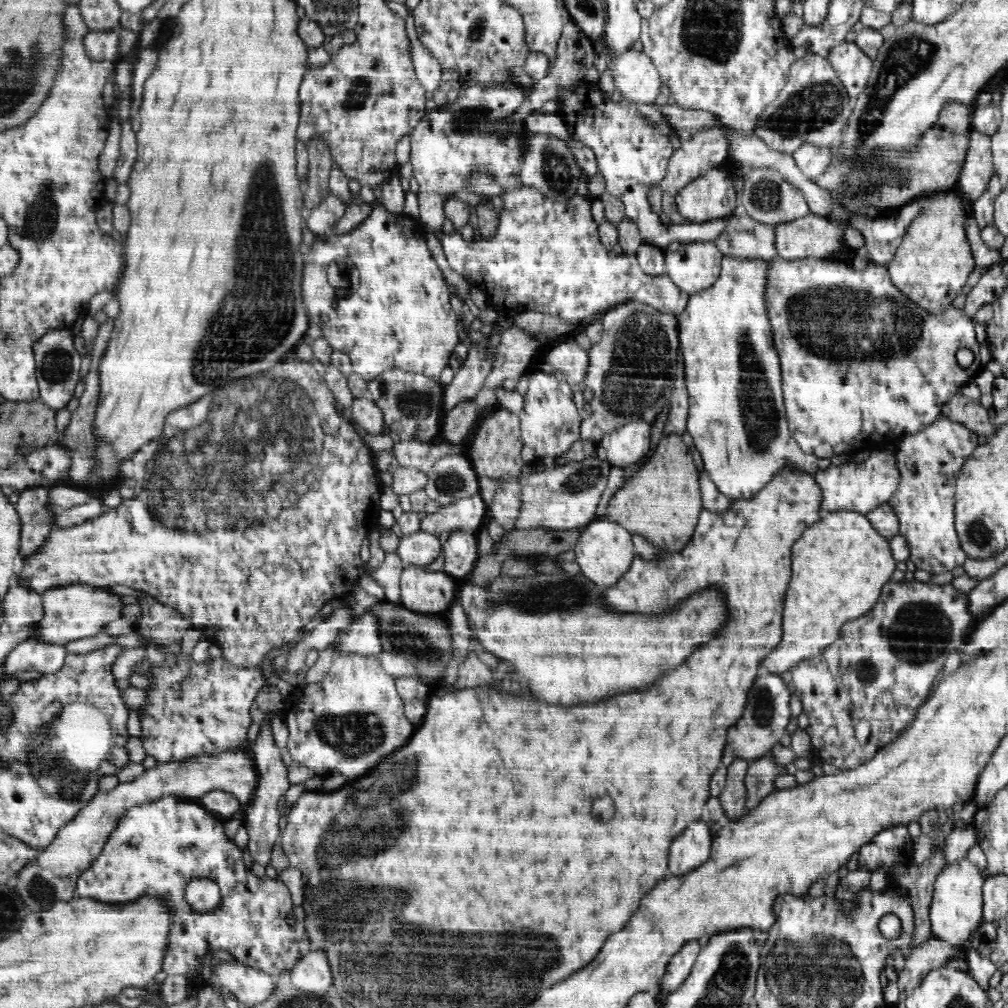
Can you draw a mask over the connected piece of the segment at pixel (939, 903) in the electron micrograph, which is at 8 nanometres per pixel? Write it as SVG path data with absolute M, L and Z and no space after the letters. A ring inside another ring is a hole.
M964 858L954 861L938 874L929 906L931 934L950 944L966 947L972 934L983 923L983 884L985 879L976 863Z

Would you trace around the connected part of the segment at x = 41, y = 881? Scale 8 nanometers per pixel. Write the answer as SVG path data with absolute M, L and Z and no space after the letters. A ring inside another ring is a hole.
M243 750L157 763L134 782L120 783L107 793L96 793L70 822L60 828L54 841L17 872L13 888L32 913L49 909L56 901L70 900L76 896L77 878L100 856L117 819L122 818L132 806L156 802L168 795L197 802L210 790L228 791L242 805L248 805L259 782L259 767L255 765L253 755Z

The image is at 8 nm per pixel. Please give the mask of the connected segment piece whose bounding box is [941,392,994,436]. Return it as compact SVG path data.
M960 392L942 406L941 416L962 423L978 435L990 436L994 432L993 423L989 420L989 411L981 401L967 398Z

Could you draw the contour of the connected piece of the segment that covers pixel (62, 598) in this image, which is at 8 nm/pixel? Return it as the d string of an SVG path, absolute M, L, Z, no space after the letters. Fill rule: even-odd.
M85 584L56 587L43 592L41 597L44 616L35 623L37 631L34 632L33 638L46 644L59 644L60 646L103 632L103 626L113 620L118 620L125 606L129 605L118 595L104 591L102 586L86 586Z

